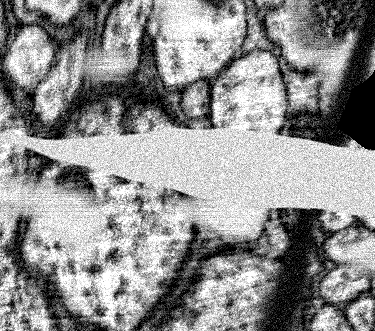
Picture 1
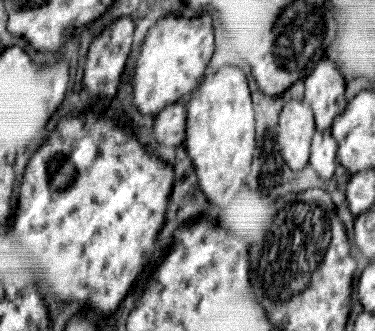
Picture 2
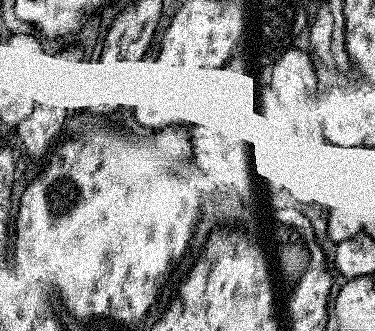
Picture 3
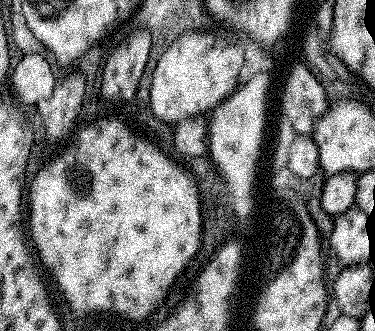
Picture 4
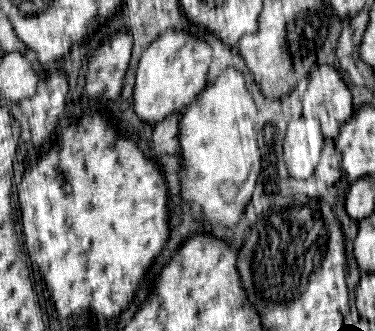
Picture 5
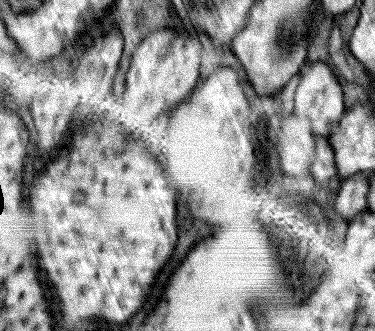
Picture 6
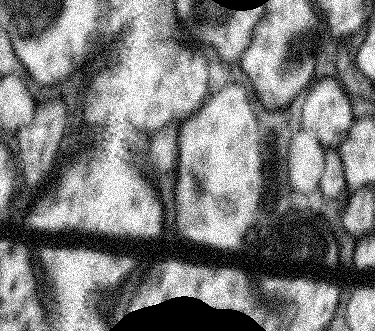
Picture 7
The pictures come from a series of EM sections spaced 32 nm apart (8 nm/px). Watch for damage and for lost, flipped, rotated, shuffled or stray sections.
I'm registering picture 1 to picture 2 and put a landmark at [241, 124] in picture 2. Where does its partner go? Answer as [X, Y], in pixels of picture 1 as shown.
[269, 100]

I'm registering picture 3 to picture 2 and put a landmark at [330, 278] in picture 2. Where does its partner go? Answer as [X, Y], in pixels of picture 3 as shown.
[307, 296]

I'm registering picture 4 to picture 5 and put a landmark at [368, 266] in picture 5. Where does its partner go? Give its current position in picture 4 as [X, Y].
[347, 263]

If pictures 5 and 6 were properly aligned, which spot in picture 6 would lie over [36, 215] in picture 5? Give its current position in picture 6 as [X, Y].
[45, 219]

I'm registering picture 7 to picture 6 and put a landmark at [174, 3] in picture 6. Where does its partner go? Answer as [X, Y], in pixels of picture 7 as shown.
[181, 13]

